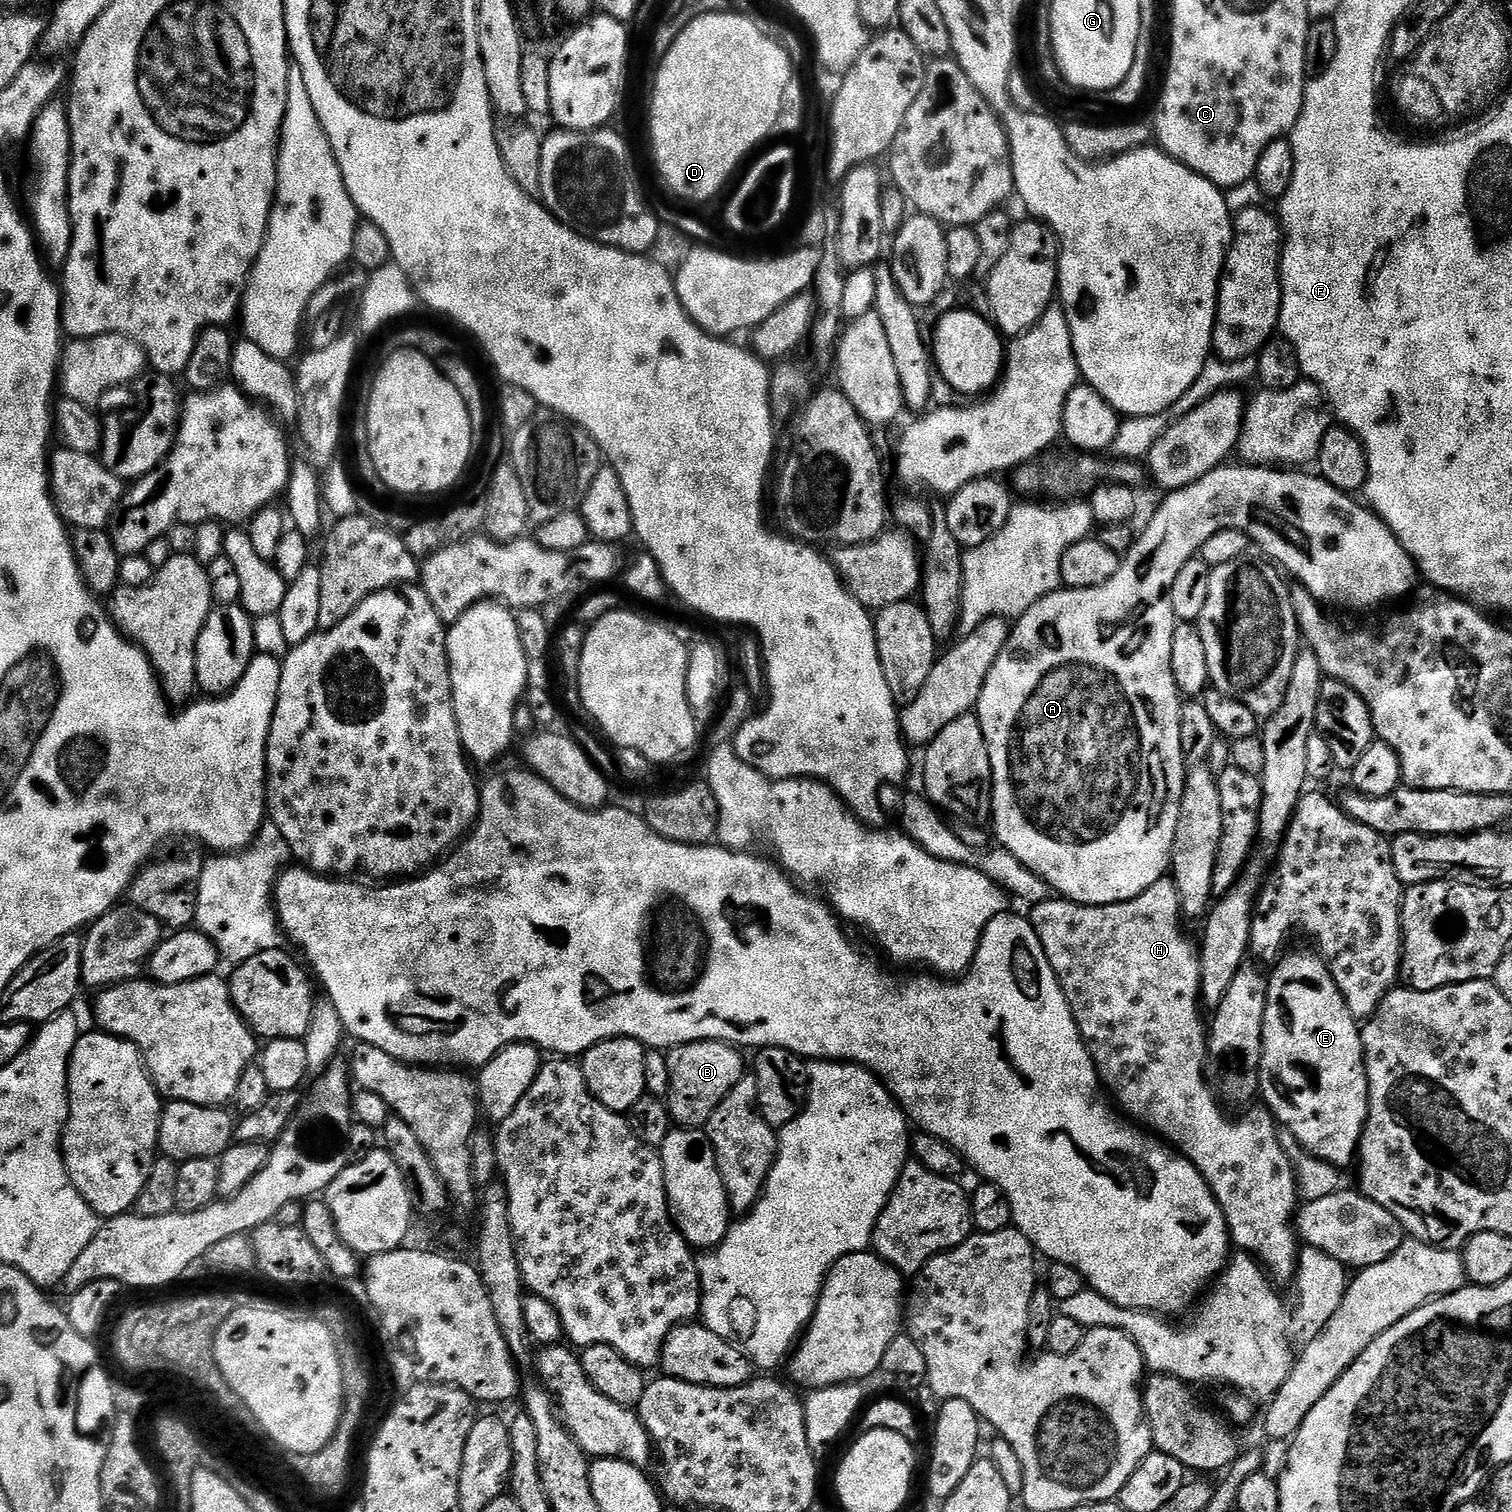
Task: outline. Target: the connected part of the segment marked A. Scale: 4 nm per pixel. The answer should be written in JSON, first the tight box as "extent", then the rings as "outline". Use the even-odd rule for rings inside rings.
{"extent":[974,462,1418,904],"outline":[[[1236,462],[1233,468],[1228,467],[1221,466],[1210,470],[1210,474],[1198,478],[1198,482],[1177,492],[1167,493],[1163,497],[1164,501],[1157,506],[1156,513],[1149,518],[1144,533],[1141,536],[1139,533],[1132,541],[1132,549],[1123,553],[1118,574],[1114,574],[1110,582],[1094,586],[1090,590],[1069,588],[1051,592],[1048,596],[1042,597],[1037,604],[1030,606],[1030,610],[1026,610],[1026,614],[1022,614],[1019,620],[1011,625],[1006,646],[1002,654],[998,654],[998,662],[994,662],[982,686],[982,694],[974,709],[974,715],[980,720],[982,734],[986,738],[990,754],[992,767],[990,824],[996,827],[995,843],[1010,850],[1010,854],[1014,854],[1018,862],[1034,870],[1034,874],[1045,880],[1053,893],[1076,904],[1126,902],[1130,898],[1138,898],[1138,894],[1150,890],[1154,882],[1169,875],[1174,834],[1178,830],[1178,806],[1182,802],[1186,765],[1180,733],[1182,697],[1174,682],[1174,670],[1170,670],[1170,638],[1174,638],[1178,621],[1170,606],[1168,591],[1170,586],[1174,586],[1174,578],[1178,578],[1178,570],[1182,570],[1186,562],[1199,557],[1201,546],[1209,538],[1214,538],[1218,530],[1227,528],[1244,532],[1255,547],[1257,544],[1269,556],[1265,557],[1273,565],[1279,566],[1289,577],[1292,575],[1299,587],[1304,588],[1313,598],[1320,601],[1321,605],[1329,609],[1349,608],[1352,612],[1364,612],[1367,608],[1376,608],[1379,604],[1400,600],[1408,591],[1411,593],[1417,587],[1418,569],[1412,561],[1412,556],[1406,554],[1402,542],[1398,542],[1398,538],[1386,526],[1386,522],[1382,522],[1380,516],[1361,501],[1360,505],[1349,493],[1330,486],[1330,482],[1326,482],[1319,475],[1307,476],[1304,473],[1307,471],[1304,470],[1277,470],[1272,466],[1249,466],[1243,462]]]}

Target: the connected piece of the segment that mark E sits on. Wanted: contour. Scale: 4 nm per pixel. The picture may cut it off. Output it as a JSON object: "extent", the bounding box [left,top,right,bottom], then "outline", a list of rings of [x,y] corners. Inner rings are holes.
{"extent":[1259,952,1368,1170],"outline":[[[1292,952],[1281,955],[1275,961],[1273,972],[1268,976],[1268,997],[1266,998],[1266,1014],[1264,1015],[1264,1025],[1262,1026],[1262,1062],[1260,1063],[1260,1091],[1259,1095],[1264,1096],[1263,1103],[1269,1112],[1272,1113],[1277,1125],[1280,1128],[1288,1128],[1297,1142],[1309,1153],[1316,1156],[1322,1162],[1330,1163],[1339,1170],[1345,1170],[1357,1159],[1360,1150],[1360,1139],[1364,1133],[1364,1127],[1368,1121],[1368,1075],[1364,1065],[1364,1043],[1360,1037],[1362,1028],[1350,1014],[1350,1006],[1346,1006],[1346,998],[1342,990],[1338,990],[1338,982],[1330,974],[1328,964],[1323,956],[1312,952]]]}

